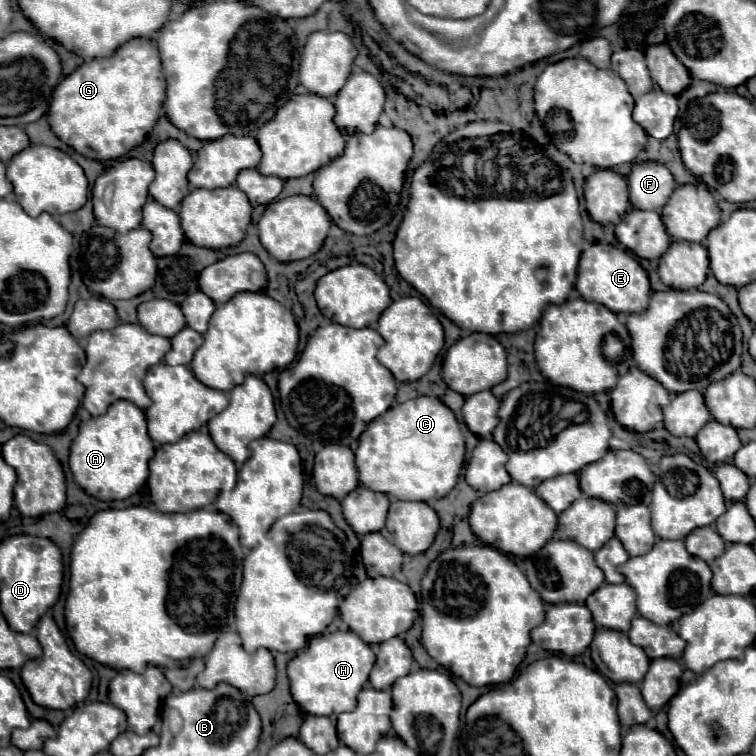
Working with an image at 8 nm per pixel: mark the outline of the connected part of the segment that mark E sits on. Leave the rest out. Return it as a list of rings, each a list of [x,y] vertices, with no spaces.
[[[593,243],[581,253],[575,289],[579,291],[583,299],[601,303],[609,307],[613,313],[645,311],[649,303],[649,295],[651,295],[649,277],[645,269],[633,257],[629,257],[623,249],[617,249],[607,243]]]

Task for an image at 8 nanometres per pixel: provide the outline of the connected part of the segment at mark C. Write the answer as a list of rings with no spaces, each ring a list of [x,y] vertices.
[[[417,397],[401,405],[393,405],[385,415],[373,419],[359,437],[355,463],[359,481],[371,491],[393,495],[401,501],[431,501],[445,497],[457,483],[459,471],[465,461],[465,441],[453,411],[437,397]]]

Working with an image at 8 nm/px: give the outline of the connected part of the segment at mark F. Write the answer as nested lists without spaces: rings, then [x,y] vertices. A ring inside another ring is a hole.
[[[655,161],[635,163],[627,177],[629,201],[635,209],[661,211],[675,189],[675,179],[671,171]]]

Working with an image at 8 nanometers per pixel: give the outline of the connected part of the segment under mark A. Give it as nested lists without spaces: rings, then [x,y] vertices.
[[[117,401],[105,415],[91,417],[79,425],[79,435],[71,443],[69,467],[75,483],[87,495],[101,501],[127,499],[135,495],[147,481],[147,465],[153,451],[153,441],[147,435],[145,413],[129,401]]]

